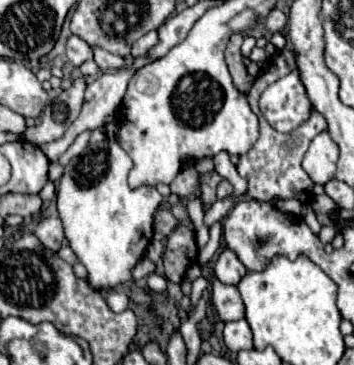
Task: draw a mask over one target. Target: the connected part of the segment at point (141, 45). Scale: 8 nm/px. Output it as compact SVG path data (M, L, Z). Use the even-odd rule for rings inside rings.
M156 32L144 34L142 38L138 38L138 40L132 44L132 56L134 56L134 58L144 56L156 42L158 42L158 34L156 34Z

